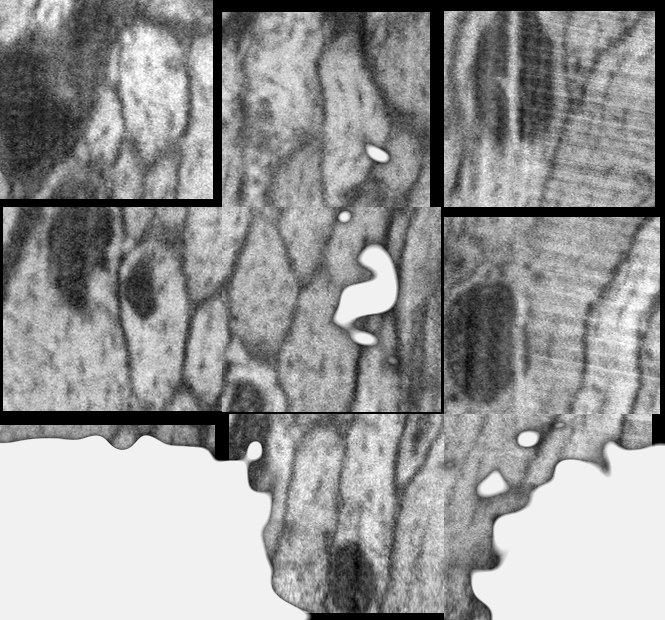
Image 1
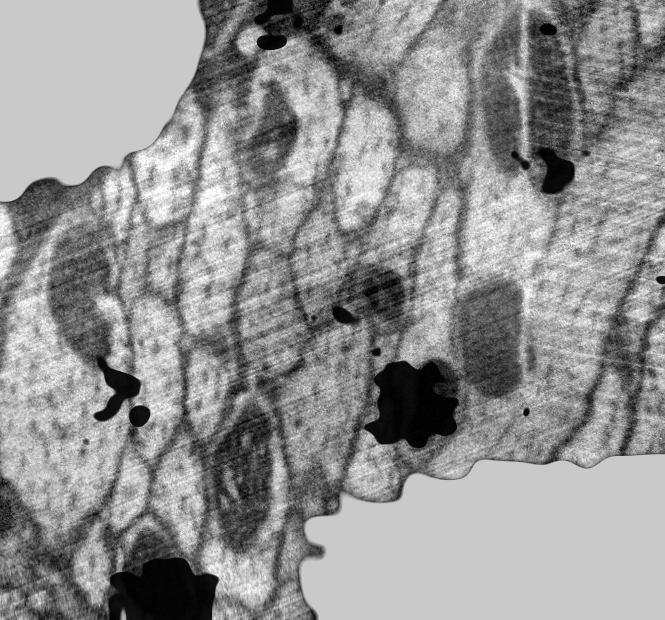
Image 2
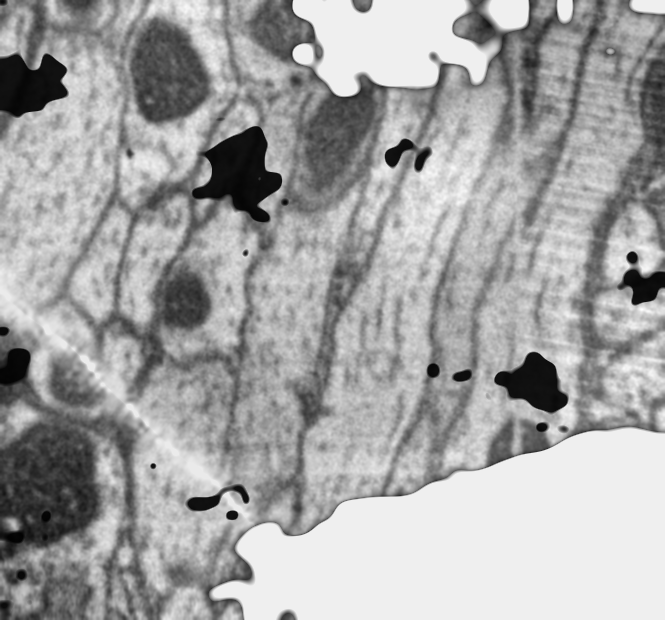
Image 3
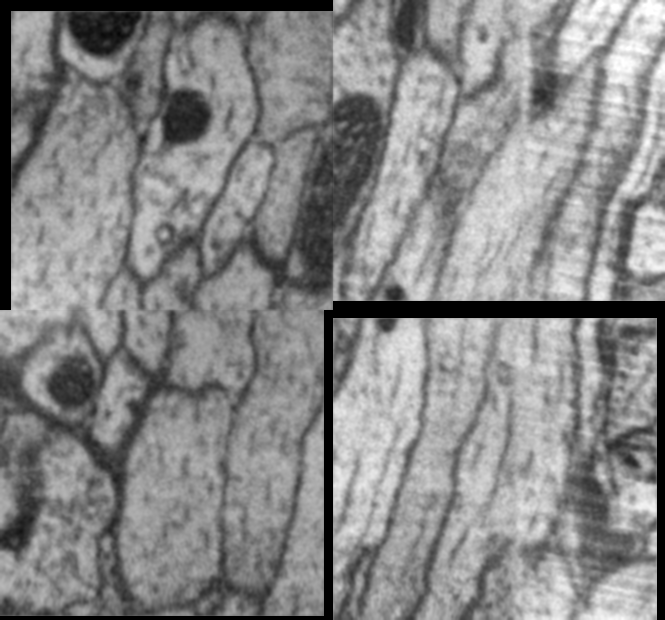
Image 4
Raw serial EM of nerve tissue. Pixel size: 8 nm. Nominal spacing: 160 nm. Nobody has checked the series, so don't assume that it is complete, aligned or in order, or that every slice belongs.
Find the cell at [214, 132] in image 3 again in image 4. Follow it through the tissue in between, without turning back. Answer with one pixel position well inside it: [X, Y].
[248, 179]

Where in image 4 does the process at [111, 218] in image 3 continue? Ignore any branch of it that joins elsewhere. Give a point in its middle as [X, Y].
[99, 310]

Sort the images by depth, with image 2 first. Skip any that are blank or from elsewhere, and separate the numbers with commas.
2, 1, 4, 3

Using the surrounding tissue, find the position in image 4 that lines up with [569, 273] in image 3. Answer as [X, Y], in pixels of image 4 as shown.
[576, 271]

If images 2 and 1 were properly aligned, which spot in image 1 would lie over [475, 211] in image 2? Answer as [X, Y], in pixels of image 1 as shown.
[470, 221]

